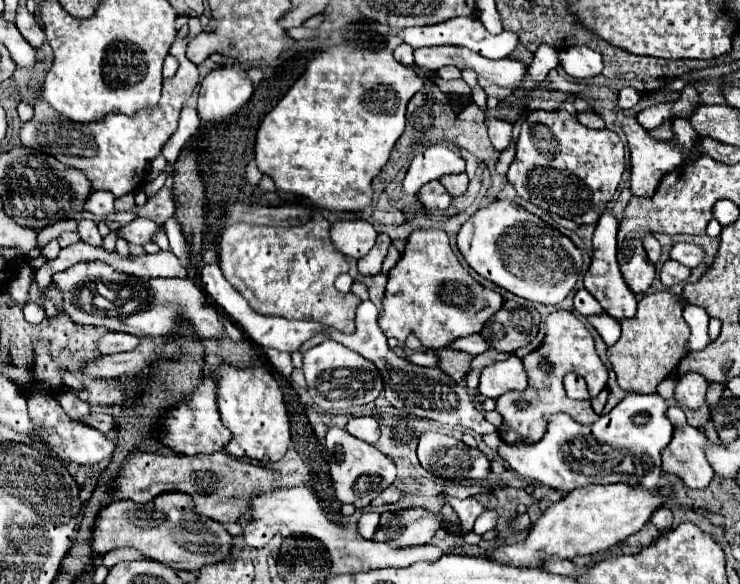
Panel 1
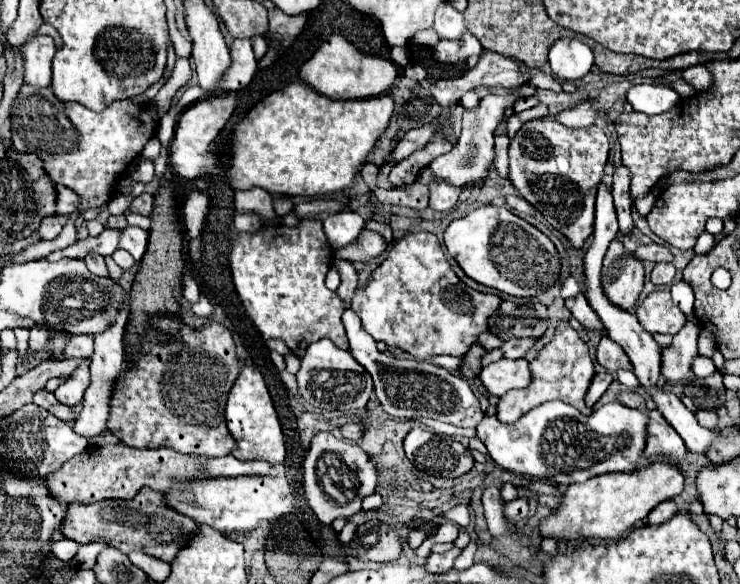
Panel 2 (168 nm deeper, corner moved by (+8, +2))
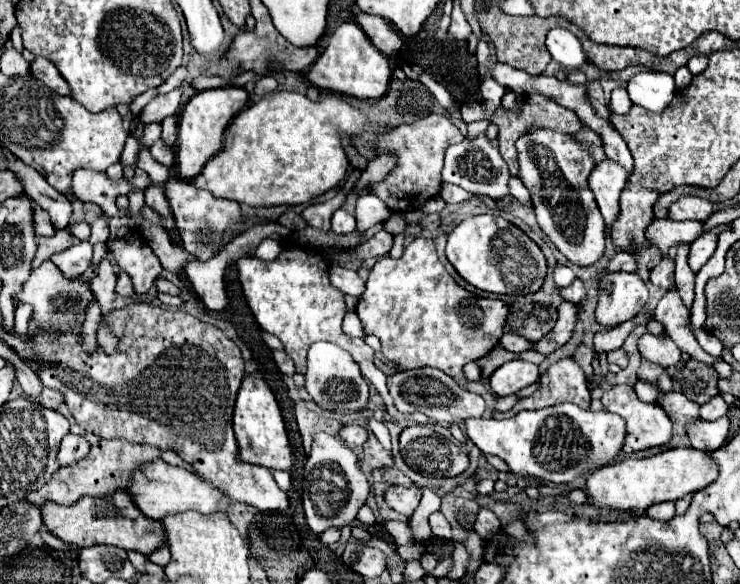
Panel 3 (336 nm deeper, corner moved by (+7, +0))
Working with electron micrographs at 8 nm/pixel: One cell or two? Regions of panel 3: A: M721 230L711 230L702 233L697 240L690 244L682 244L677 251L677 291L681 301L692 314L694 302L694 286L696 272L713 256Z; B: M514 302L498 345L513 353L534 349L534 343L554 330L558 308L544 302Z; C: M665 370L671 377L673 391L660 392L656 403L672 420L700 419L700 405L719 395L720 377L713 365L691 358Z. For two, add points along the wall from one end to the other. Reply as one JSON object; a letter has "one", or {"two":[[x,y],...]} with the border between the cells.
{"A":{"two":[[689,244],[686,261],[695,273]]},"B":{"two":[[504,333],[513,331],[534,342]]},"C":{"two":[[673,391],[681,392],[699,405]]}}

